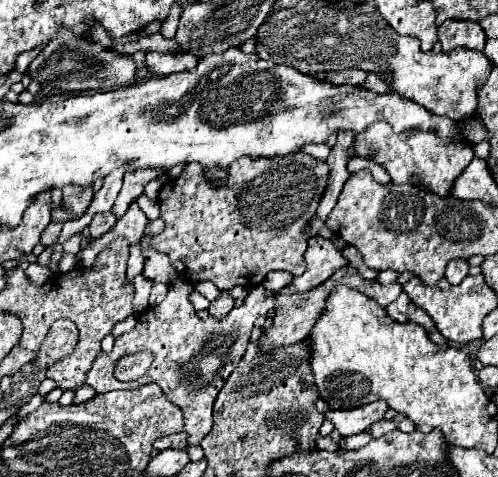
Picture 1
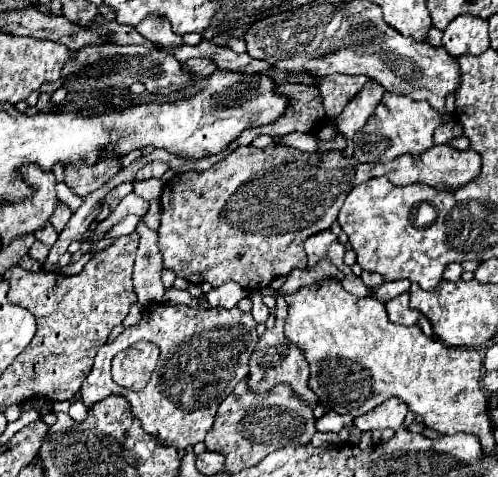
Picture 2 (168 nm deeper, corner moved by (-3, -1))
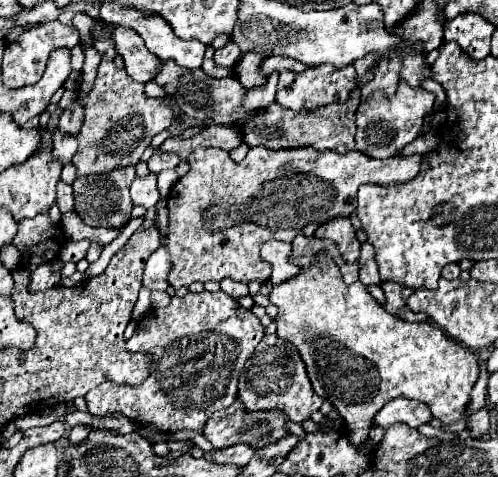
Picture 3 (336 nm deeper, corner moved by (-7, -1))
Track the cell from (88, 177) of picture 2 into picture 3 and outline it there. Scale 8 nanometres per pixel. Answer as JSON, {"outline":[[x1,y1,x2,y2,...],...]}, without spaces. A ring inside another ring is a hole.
{"outline":[[102,23,100,27,96,27,94,47,100,51,102,61,94,87,84,99,86,117,80,133,76,135,78,151,72,163,78,177,86,177,92,173,110,173,126,165,136,165,150,145,150,139,156,133,168,129,168,125,174,121,172,109,162,99,146,97,142,83,128,79,126,71,114,67,112,59,116,57,116,49,112,47,112,39,108,39,108,31,102,31]]}

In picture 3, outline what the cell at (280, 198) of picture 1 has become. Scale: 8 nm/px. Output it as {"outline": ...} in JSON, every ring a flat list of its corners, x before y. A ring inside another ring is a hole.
{"outline":[[196,147,196,149,188,155,188,159,186,159,188,165,190,165,190,171,188,171,184,177,178,179,178,183,172,187,170,197,168,197,168,203,166,203,166,207,168,207,168,221,170,221,170,225,168,225,168,253,172,255,172,271,170,271,170,275,168,275,168,277,170,277,168,283,170,283,174,289,180,289,182,285,188,287,188,285,194,283,194,281,200,281,200,283,206,283,206,281,222,281,224,277,230,277,230,279,234,279,234,281,242,281,242,283,246,283,246,285,252,283,252,281,266,283,266,281,270,279,270,275,272,275,272,265,262,263,262,257,260,257,260,247,262,247,262,243,266,243,266,241,270,241,270,239,278,239,278,241,290,243,290,241,292,241,296,235,300,235,300,233,306,235,306,237,312,237,314,231,316,231,320,225,324,225,324,223,328,223,328,221,332,221,332,219,336,219,336,217,350,217,350,215,354,213,354,209,356,209,356,205,354,205,354,203,356,203,356,191,358,191,360,185,364,185,364,183,380,183,380,185,388,185,388,183,408,183,408,181,412,181,412,179,420,173,424,159,428,159,428,155,408,155,408,157,396,155,396,157,392,157,392,159,372,159,372,157,368,157,368,155,360,153,360,151,348,151,348,153,342,155,342,153,338,153,338,151,318,151,318,149,314,149,314,147,278,149,278,151,266,149,266,147,252,147,252,149,248,151,246,159,240,161,240,163,236,163,236,161,230,159,228,151,212,149,212,147]]}

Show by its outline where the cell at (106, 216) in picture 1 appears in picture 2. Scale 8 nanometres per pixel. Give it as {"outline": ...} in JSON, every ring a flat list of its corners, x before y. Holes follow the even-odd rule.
{"outline":[[122,183,122,185,118,185,118,187,114,187,102,201,100,201,100,213,98,213,98,221,104,221,114,209,116,209,116,205,120,203,120,199,124,197,124,195,128,195,132,191,132,183]]}

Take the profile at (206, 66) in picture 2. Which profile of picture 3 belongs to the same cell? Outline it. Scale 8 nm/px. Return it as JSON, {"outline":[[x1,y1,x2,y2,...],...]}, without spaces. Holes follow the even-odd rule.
{"outline":[[228,43,226,47,216,49,216,53,214,53,214,63,216,63,218,67,232,67,238,57,240,57,240,49,236,47,236,43]]}

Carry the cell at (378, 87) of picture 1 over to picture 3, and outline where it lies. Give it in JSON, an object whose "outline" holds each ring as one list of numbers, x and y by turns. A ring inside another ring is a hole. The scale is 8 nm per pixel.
{"outline":[[312,67,302,73,282,71,278,81,276,101,288,109,316,109,330,103,346,103,356,91,356,71,354,67,344,67,344,71,326,71,326,67]]}

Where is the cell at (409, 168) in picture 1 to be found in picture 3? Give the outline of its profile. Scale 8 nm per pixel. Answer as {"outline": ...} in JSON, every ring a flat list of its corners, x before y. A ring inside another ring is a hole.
{"outline":[[400,83,392,97,376,93,368,103,362,103,356,113,356,149,368,157,386,159,398,155,408,143,412,143,426,125,428,115,434,109,434,93,430,91,412,91,406,83]]}

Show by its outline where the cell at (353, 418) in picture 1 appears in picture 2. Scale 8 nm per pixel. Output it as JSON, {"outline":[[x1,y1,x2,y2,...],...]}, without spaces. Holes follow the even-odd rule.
{"outline":[[396,397,386,399,382,405,374,407,366,415,360,415,354,423,360,431,374,431,374,429,398,429,408,415,408,405]]}

